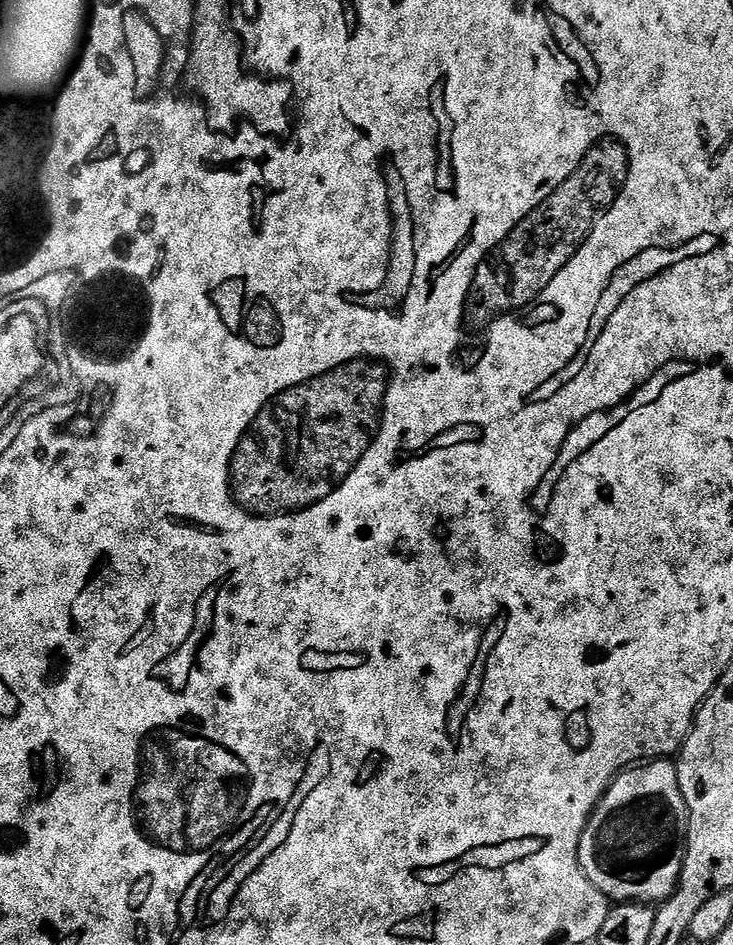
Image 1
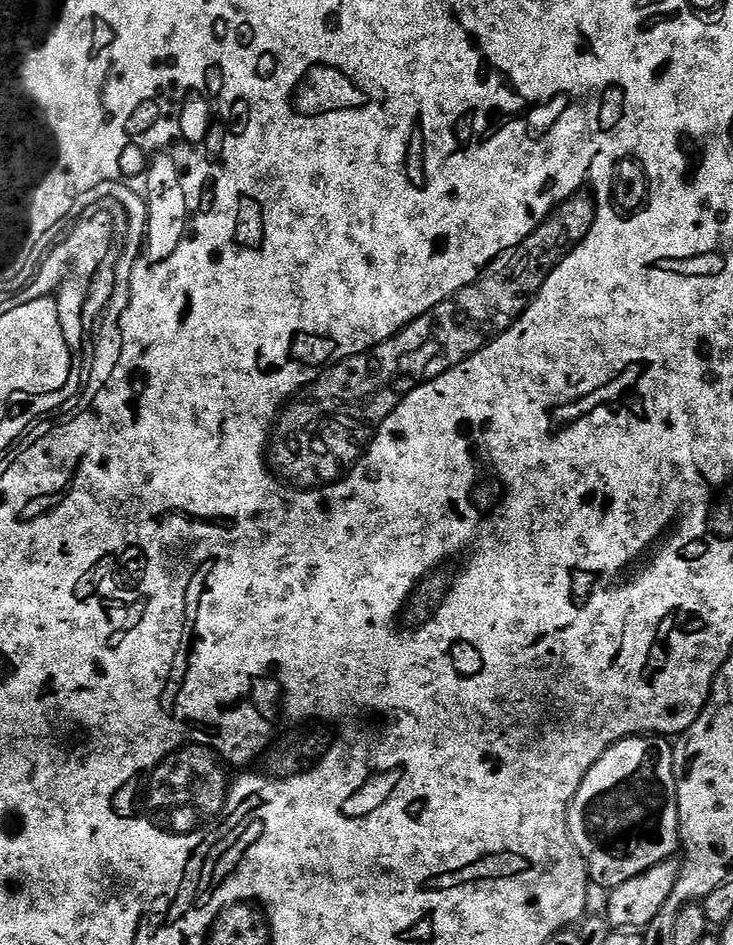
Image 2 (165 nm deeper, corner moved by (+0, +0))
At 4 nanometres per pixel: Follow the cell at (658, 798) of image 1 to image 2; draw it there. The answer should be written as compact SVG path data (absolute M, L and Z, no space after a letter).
M655 734L627 736L611 744L590 766L590 774L578 786L578 794L568 808L568 834L580 857L588 863L588 874L593 881L605 884L605 889L617 888L630 878L638 878L650 866L673 859L681 851L680 819L678 818L678 786L674 748L665 737Z

